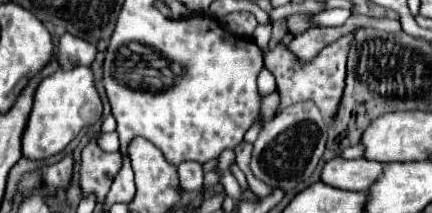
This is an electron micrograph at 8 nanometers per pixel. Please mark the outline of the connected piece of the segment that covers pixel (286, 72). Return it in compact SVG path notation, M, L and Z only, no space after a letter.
M351 35L341 37L339 41L323 47L318 55L309 61L309 65L303 65L297 61L297 55L289 51L287 45L275 45L271 51L265 53L265 67L275 75L277 79L277 89L281 89L281 107L289 107L299 101L313 101L321 113L325 123L331 123L333 113L337 111L343 85L345 85L345 61L347 61L347 49L349 49Z

